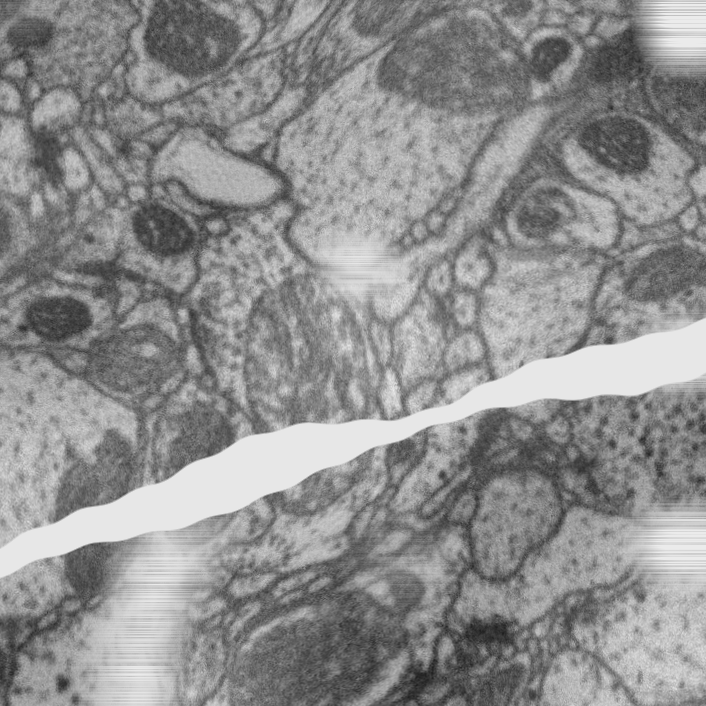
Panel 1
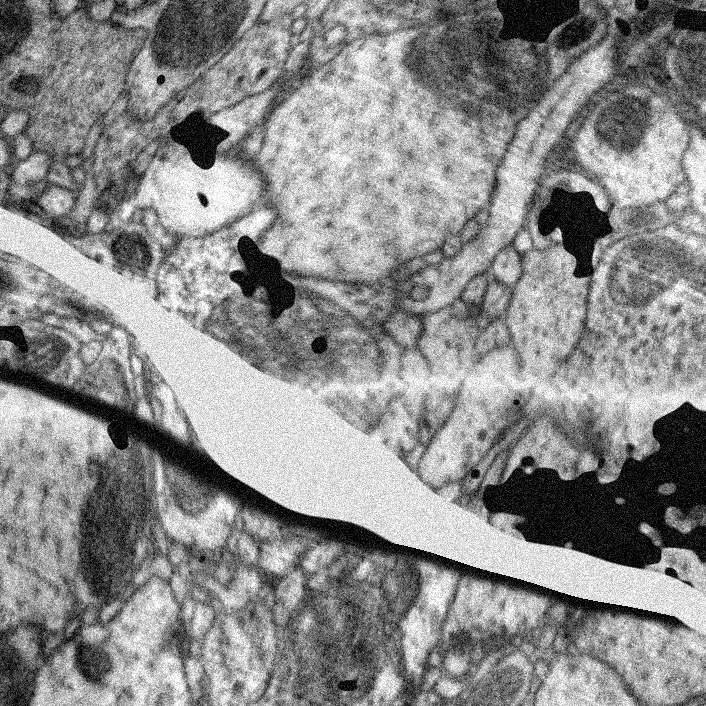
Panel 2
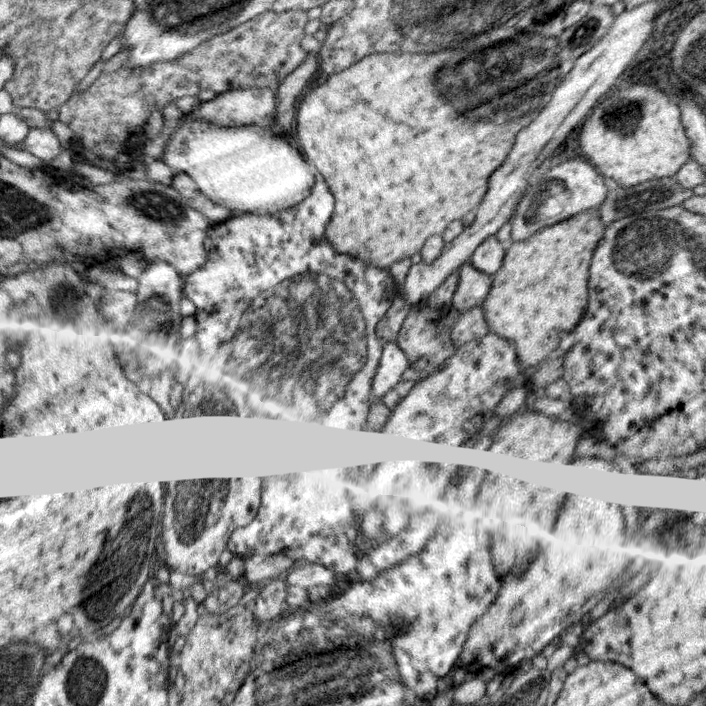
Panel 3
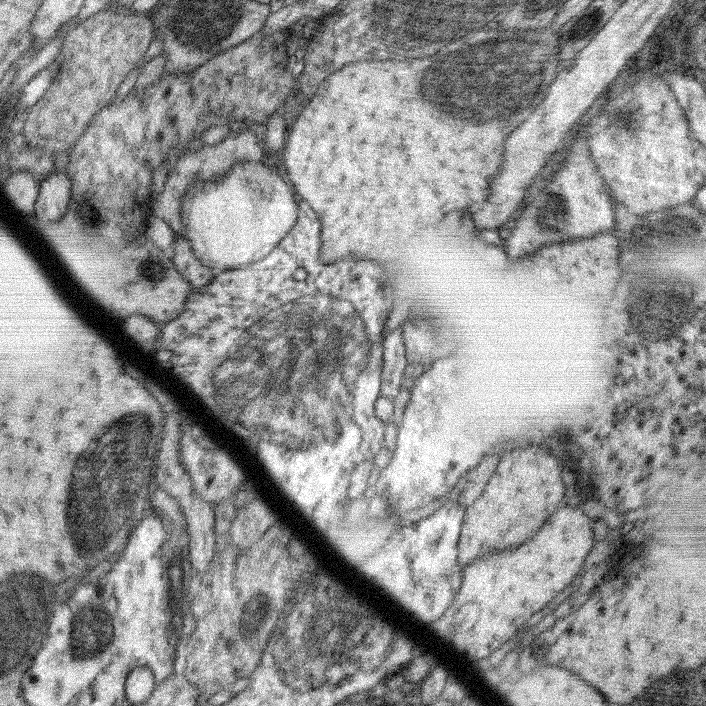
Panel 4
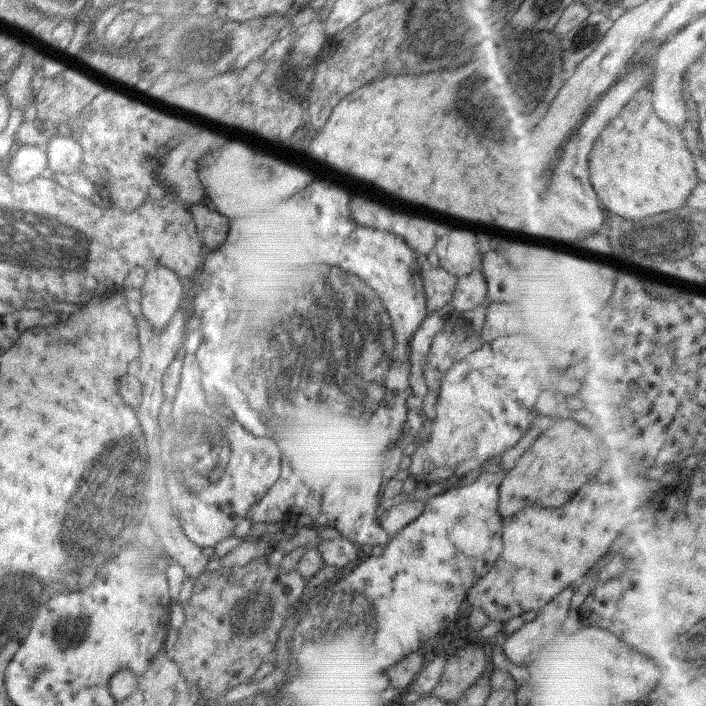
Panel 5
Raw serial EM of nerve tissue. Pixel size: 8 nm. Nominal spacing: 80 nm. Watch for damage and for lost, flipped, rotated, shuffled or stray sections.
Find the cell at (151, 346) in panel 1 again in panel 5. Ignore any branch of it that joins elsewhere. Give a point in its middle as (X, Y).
(162, 293)

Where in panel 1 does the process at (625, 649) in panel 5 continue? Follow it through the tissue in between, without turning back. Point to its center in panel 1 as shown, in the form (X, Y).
(580, 703)

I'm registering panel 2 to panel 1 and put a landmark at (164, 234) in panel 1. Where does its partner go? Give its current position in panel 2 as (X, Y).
(134, 258)

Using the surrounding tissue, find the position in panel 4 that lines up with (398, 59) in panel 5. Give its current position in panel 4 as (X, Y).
(378, 38)

